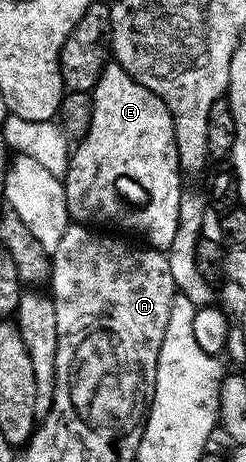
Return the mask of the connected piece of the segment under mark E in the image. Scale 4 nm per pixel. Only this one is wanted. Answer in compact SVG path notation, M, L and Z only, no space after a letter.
M115 60L109 61L104 67L98 84L90 93L94 104L92 123L86 136L75 143L68 160L68 170L62 179L71 221L76 224L91 224L96 228L111 228L116 232L129 230L130 233L145 238L140 240L149 247L166 252L177 231L182 193L182 171L170 112L157 94L138 84L138 80L131 78L126 68L122 68Z

